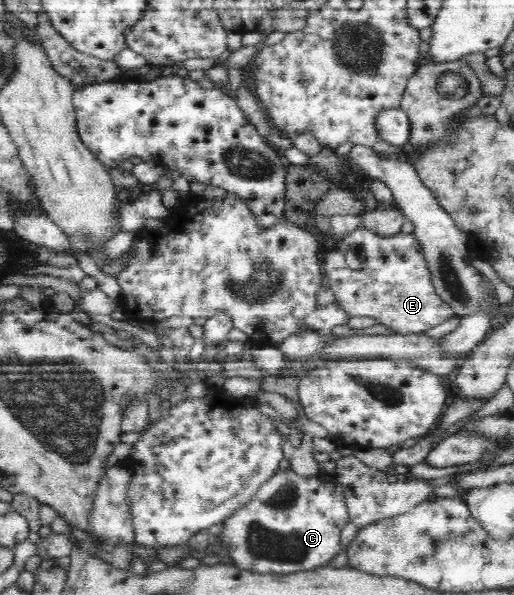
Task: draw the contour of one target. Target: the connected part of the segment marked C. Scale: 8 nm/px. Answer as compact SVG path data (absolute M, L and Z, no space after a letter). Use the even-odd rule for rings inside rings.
M279 471L275 472L275 475L271 476L255 491L254 496L247 502L239 506L226 520L225 529L221 533L221 543L223 548L227 549L227 554L231 558L231 561L235 561L232 565L238 567L242 571L252 571L255 574L295 574L301 571L313 571L317 570L317 567L323 567L327 565L337 553L341 553L341 531L343 527L349 523L349 514L346 506L346 495L343 494L343 488L336 479L333 477L323 477L323 472L319 473L319 479L305 479L293 471Z

